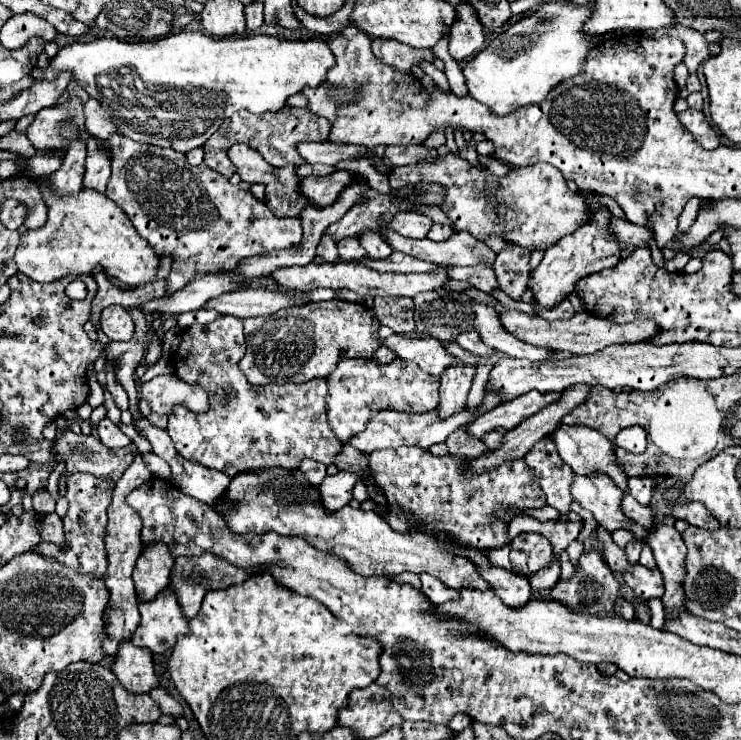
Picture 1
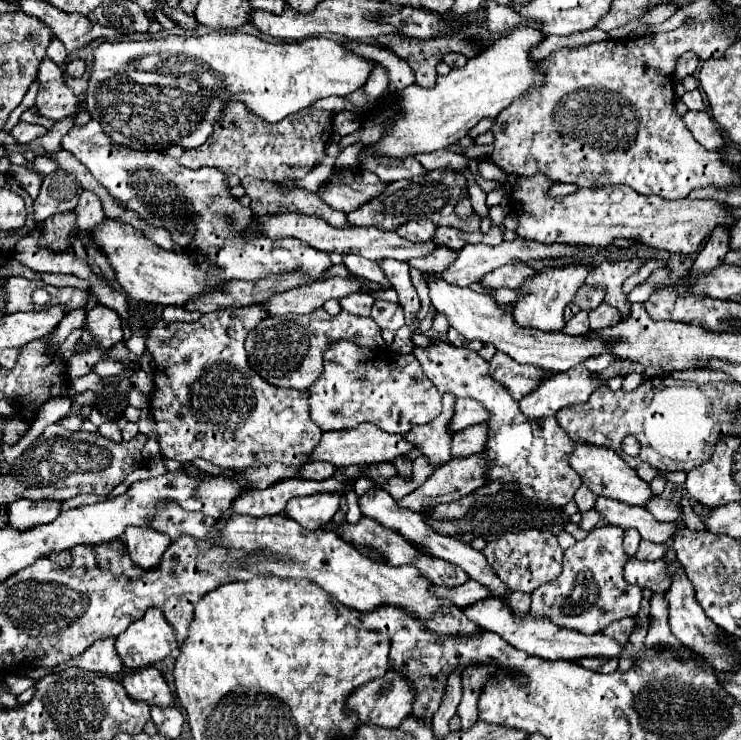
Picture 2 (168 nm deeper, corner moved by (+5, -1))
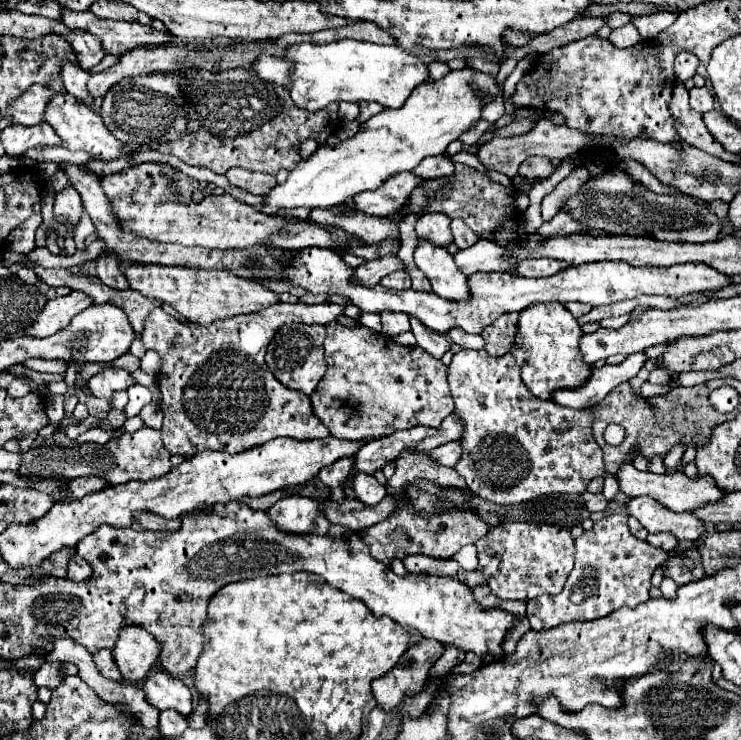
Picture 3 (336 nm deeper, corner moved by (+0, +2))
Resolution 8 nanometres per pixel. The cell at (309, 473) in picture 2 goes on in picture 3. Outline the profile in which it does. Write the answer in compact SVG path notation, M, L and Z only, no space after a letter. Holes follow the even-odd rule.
M353 456L341 458L341 460L329 464L329 468L321 468L321 472L317 474L317 478L325 486L331 488L332 493L330 499L340 503L345 498L345 492L341 492L341 486L345 484L347 476L351 474L351 466L353 466Z

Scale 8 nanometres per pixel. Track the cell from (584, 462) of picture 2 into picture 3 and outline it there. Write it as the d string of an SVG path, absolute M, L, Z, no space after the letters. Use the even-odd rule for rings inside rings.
M625 462L621 464L621 468L617 470L615 474L617 482L619 482L619 490L625 494L625 496L651 496L653 500L661 502L665 508L673 510L673 512L687 512L687 510L693 510L697 506L703 506L707 502L717 502L725 492L721 492L713 478L709 476L697 476L695 480L687 478L683 472L673 472L673 474L651 474L651 472L639 472L633 464Z

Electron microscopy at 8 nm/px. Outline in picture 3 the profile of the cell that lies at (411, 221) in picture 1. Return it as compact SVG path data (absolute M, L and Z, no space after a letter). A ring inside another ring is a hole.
M429 212L429 214L423 214L417 224L415 224L415 232L419 238L425 238L425 240L433 240L433 244L441 244L441 246L447 246L449 242L453 242L453 236L451 236L451 230L449 230L449 218L445 214L435 214L435 212Z

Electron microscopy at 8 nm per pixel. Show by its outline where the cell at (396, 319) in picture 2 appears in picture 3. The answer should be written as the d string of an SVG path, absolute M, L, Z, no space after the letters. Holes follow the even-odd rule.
M381 312L381 332L385 336L397 336L409 328L409 316L403 312Z

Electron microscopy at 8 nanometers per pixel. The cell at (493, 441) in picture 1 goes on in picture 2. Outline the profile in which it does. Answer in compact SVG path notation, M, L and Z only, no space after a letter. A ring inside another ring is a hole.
M484 425L470 427L468 431L460 431L460 435L452 437L452 457L468 457L478 455L480 447L484 447Z

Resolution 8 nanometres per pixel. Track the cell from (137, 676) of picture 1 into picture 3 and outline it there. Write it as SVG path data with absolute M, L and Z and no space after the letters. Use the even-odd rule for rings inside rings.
M155 670L151 676L145 678L143 682L145 690L145 700L159 708L175 708L177 712L189 716L191 714L191 690L179 680L169 676L165 670Z

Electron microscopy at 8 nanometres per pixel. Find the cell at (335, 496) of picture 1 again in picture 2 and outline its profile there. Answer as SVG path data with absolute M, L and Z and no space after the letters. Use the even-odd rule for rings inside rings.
M306 495L290 499L284 507L284 515L300 523L308 531L318 531L332 521L338 511L340 495Z

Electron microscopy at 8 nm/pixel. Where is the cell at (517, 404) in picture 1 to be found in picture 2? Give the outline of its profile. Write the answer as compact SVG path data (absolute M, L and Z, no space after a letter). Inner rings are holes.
M576 365L572 371L548 377L532 395L520 401L520 409L532 419L554 417L564 407L586 403L600 385L596 373L584 365Z

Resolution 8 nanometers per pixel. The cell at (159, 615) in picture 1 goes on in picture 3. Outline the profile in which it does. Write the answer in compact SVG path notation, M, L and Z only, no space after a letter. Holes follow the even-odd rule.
M137 626L123 628L113 648L115 662L127 682L143 680L151 666L157 662L159 654L161 642L155 640L153 634Z

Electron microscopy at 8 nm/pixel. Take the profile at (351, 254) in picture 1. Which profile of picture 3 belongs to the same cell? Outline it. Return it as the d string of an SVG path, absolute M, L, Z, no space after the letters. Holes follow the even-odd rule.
M405 270L393 272L393 276L387 276L379 284L385 286L385 288L393 288L393 290L407 290L407 288L411 288L411 280L409 280L409 274Z

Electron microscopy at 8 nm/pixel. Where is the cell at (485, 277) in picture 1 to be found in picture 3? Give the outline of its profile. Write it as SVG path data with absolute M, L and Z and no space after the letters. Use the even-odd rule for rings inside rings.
M539 258L539 260L523 260L517 266L515 276L525 276L525 278L545 278L545 276L553 276L559 270L567 268L571 264L561 262L561 260L553 260L553 258Z

